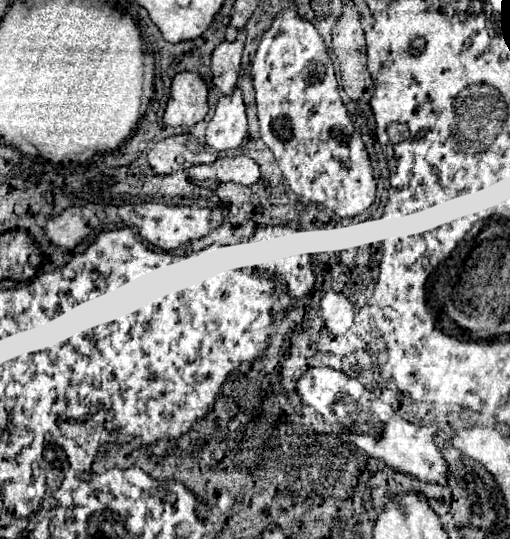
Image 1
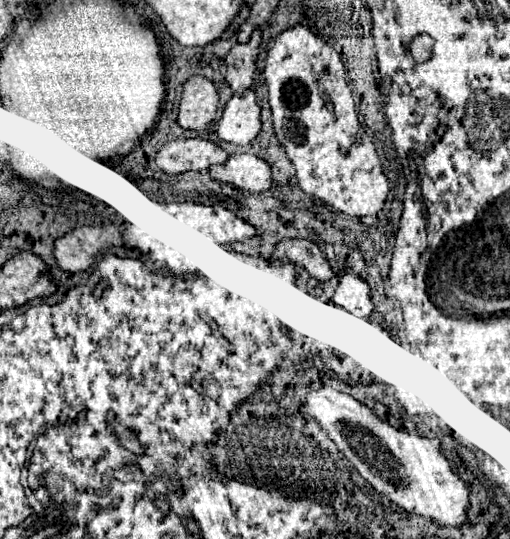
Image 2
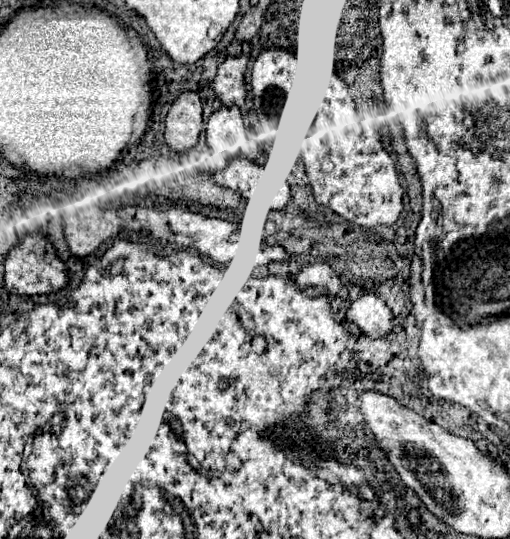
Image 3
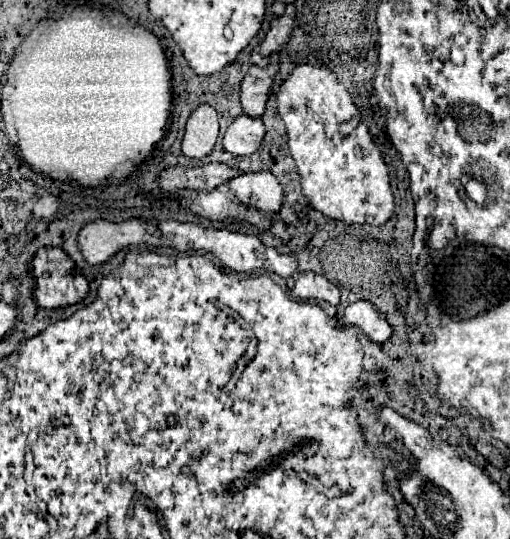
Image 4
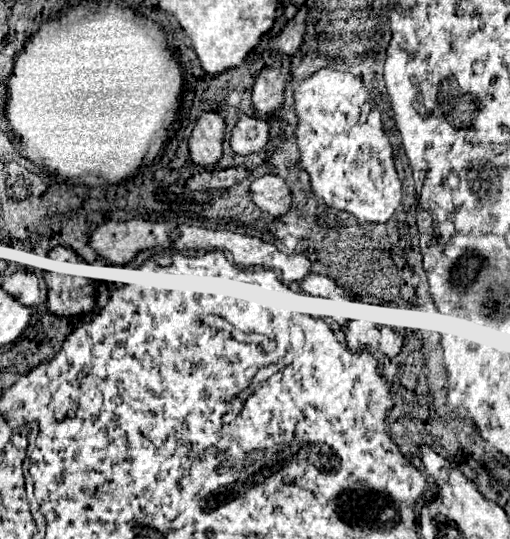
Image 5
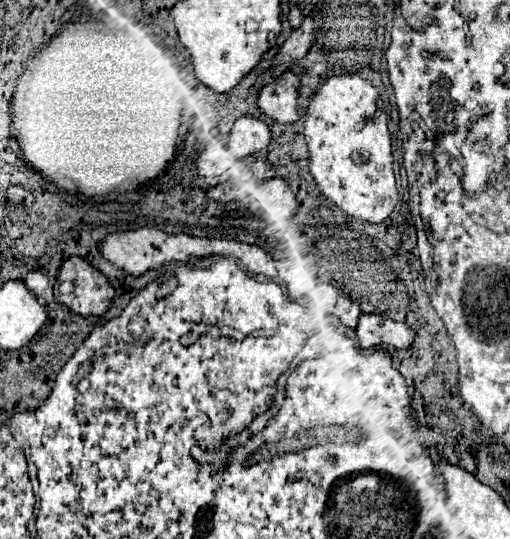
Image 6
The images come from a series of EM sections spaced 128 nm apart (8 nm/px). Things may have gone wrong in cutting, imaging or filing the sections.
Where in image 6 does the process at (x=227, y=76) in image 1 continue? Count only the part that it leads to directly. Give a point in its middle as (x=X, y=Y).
(x=281, y=101)

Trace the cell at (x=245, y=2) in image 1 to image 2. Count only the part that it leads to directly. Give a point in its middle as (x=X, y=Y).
(x=269, y=0)

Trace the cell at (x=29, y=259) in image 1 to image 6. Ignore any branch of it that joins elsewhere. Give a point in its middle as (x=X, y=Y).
(x=92, y=296)

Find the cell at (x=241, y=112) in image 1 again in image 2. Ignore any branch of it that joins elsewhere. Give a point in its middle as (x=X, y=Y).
(x=240, y=125)

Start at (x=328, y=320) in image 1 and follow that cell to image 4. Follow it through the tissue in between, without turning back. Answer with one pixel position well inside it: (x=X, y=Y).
(x=363, y=315)

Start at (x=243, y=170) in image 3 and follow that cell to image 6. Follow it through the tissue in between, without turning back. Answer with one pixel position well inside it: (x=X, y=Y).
(x=275, y=196)

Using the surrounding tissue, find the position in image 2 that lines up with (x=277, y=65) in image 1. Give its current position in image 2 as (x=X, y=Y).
(x=285, y=60)

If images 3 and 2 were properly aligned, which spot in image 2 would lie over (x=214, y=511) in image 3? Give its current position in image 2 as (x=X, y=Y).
(x=200, y=516)

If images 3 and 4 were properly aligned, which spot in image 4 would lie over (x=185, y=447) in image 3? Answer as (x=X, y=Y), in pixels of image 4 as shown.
(x=172, y=446)

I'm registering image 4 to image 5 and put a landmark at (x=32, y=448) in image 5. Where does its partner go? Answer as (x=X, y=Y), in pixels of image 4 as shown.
(x=33, y=443)

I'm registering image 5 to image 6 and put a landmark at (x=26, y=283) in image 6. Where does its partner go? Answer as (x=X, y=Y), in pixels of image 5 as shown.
(x=22, y=282)

